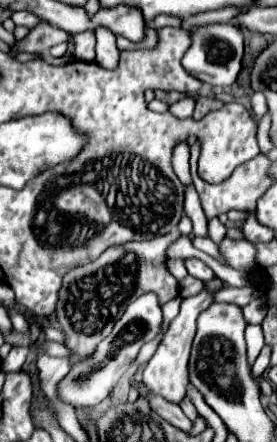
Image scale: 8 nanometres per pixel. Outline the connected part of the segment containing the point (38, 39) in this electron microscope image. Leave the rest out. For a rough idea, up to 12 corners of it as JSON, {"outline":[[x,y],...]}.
{"outline":[[40,21],[16,43],[20,53],[42,53],[68,33]]}

